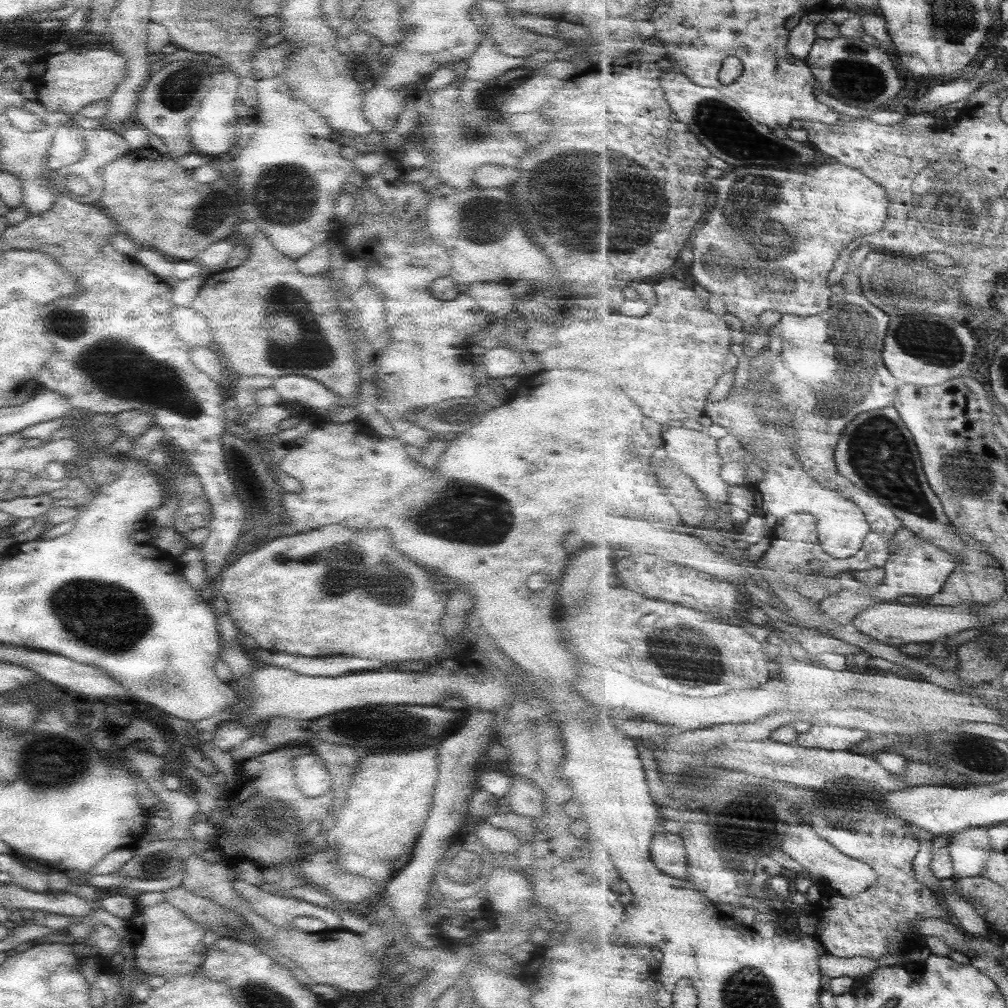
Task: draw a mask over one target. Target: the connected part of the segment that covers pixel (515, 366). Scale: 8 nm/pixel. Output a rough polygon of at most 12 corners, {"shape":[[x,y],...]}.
{"shape":[[496,347],[479,362],[491,378],[508,378],[524,368],[519,350]]}

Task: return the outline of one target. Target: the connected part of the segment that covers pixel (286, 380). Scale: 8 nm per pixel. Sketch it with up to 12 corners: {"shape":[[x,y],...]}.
{"shape":[[288,374],[272,387],[284,404],[330,410],[340,398],[322,382]]}

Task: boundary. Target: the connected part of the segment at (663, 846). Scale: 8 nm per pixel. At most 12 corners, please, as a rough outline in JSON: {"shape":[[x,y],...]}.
{"shape":[[657,833],[654,863],[672,877],[688,879],[685,837]]}

